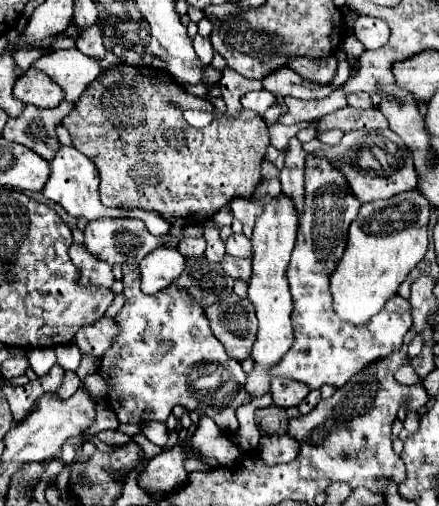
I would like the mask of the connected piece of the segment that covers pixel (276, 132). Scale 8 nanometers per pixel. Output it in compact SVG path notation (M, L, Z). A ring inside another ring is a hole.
M276 122L276 124L272 124L272 126L268 128L268 130L270 130L270 144L282 152L282 150L286 148L286 144L288 144L288 138L296 136L298 130L308 128L310 124L312 124L312 122L300 122L300 124L294 124L294 126L284 126L284 124Z

